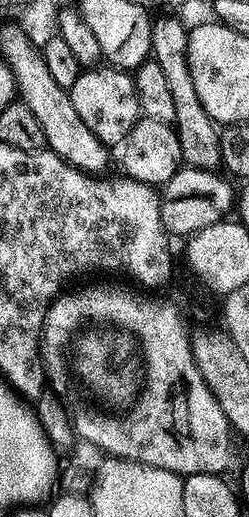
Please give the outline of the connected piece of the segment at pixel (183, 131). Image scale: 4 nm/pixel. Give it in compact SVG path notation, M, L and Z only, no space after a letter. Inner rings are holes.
M174 20L166 21L153 26L151 54L160 68L166 75L168 89L174 102L175 119L173 124L177 131L177 138L180 139L180 149L183 164L189 168L204 171L214 171L221 166L222 156L220 155L221 137L219 128L215 122L210 120L207 112L204 111L200 99L197 98L196 89L193 86L191 73L188 71L187 51L190 34L185 26Z

